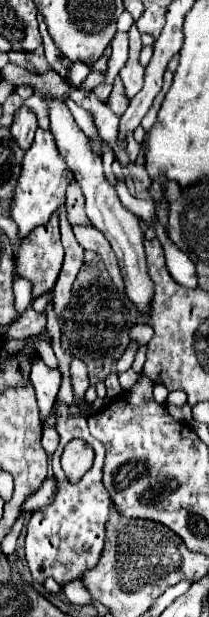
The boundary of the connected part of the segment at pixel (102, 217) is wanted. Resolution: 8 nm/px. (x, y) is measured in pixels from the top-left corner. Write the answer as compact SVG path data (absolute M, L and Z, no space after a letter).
M50 103L50 131L56 135L56 143L60 147L60 153L64 155L68 167L72 167L76 183L82 187L82 193L86 197L86 215L92 221L92 225L96 229L100 229L106 239L110 241L116 257L118 257L118 265L122 269L122 277L126 283L126 295L132 303L136 303L138 311L146 313L150 299L152 299L152 283L146 271L146 257L144 257L144 245L142 245L142 231L138 225L138 217L134 213L130 213L118 199L116 189L112 185L108 185L104 173L102 173L102 159L92 151L86 135L82 133L82 129L76 125L70 109L64 103Z

